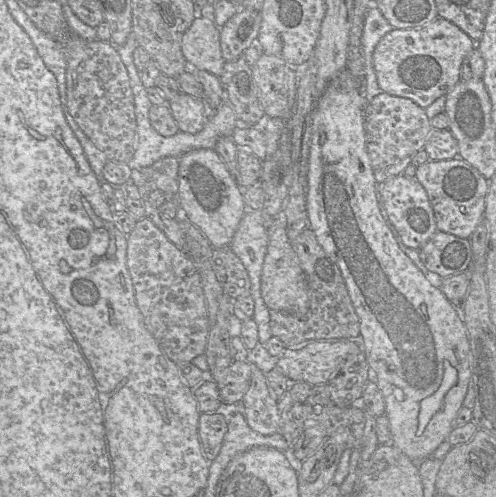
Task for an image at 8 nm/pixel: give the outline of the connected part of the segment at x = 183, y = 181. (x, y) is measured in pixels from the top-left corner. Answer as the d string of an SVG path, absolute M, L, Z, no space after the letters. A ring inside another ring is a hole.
M197 149L179 158L178 196L187 219L205 234L213 248L230 246L246 204L243 189L215 149Z

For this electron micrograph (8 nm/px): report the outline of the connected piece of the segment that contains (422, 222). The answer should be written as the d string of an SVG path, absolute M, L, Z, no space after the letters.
M402 174L389 178L381 186L382 200L388 217L403 244L409 248L419 250L437 231L434 212L427 192L417 179Z

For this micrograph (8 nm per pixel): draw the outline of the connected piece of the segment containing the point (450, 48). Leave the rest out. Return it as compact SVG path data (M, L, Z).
M441 17L421 27L394 28L382 37L373 53L378 86L384 93L410 99L426 109L460 81L462 62L475 47L476 43L464 31Z

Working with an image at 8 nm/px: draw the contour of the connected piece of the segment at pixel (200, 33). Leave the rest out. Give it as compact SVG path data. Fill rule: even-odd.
M196 17L182 35L182 53L193 70L205 70L219 77L223 65L220 46L220 28L203 17Z

